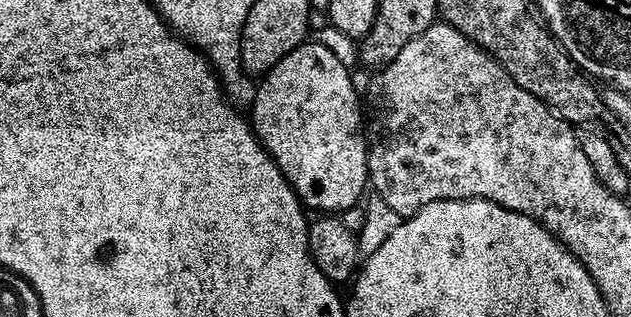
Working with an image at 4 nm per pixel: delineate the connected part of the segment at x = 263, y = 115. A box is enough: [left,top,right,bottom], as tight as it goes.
[252,40,368,212]

